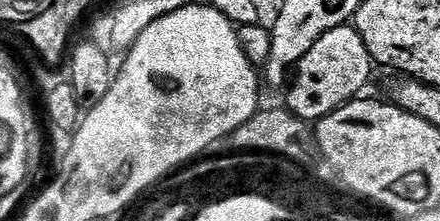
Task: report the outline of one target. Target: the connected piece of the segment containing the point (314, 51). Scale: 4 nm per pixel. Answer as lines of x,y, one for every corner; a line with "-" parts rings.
349,23
335,27
324,33
315,47
311,47
311,51
307,51
307,55
303,55
303,59
297,62
288,86
287,107
302,121
316,123
329,113
334,113
340,105
354,100
360,94
357,92
368,83
373,69
375,70
374,59
356,27

